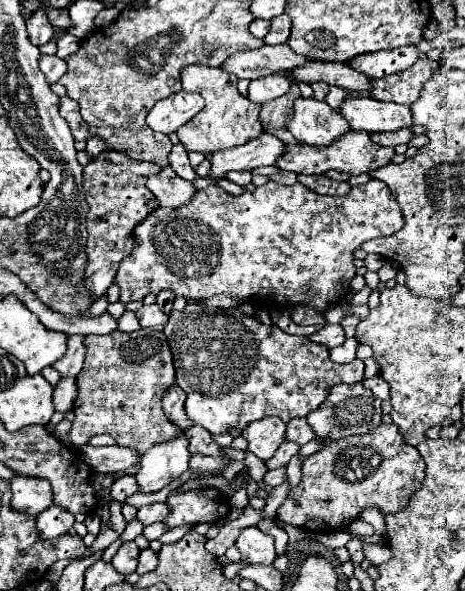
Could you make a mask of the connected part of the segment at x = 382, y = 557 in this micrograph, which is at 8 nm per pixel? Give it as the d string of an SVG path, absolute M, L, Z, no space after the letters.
M365 544L363 550L365 550L365 558L371 560L371 564L383 564L383 562L391 560L391 550L389 550L389 554L383 554L383 552L385 552L383 546L377 546L377 544Z

